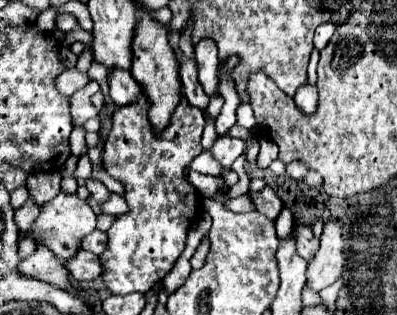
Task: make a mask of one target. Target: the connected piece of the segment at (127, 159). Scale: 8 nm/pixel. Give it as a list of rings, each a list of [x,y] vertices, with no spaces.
[[[140,94],[138,104],[130,104],[128,108],[114,110],[112,132],[106,140],[102,158],[104,158],[106,172],[124,184],[126,202],[130,204],[130,212],[116,218],[116,222],[108,230],[108,252],[104,252],[104,256],[100,256],[100,260],[104,264],[102,280],[112,294],[130,294],[130,292],[146,294],[154,282],[162,280],[170,272],[174,262],[184,252],[188,228],[192,228],[192,224],[198,218],[198,202],[200,202],[198,190],[184,180],[184,168],[188,168],[188,164],[202,152],[200,138],[202,138],[204,126],[206,126],[204,114],[198,108],[192,108],[184,100],[184,96],[172,116],[170,126],[162,132],[162,136],[156,136],[152,132],[152,124],[148,120],[146,96]]]

